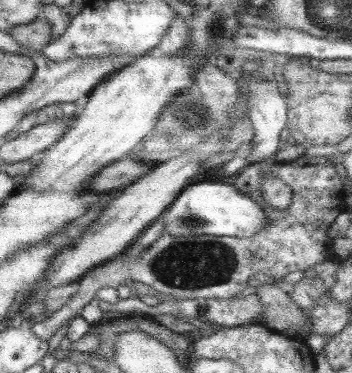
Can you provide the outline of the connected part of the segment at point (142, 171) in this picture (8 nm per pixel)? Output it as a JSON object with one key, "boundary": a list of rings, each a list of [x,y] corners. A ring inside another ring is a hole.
{"boundary":[[[132,156],[102,167],[90,180],[87,189],[95,196],[105,191],[122,190],[140,180],[152,169],[151,164],[135,161]]]}

